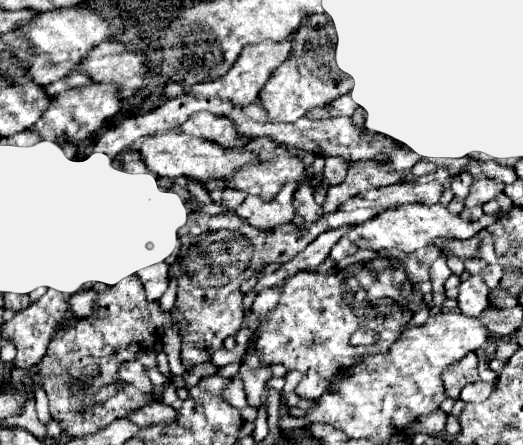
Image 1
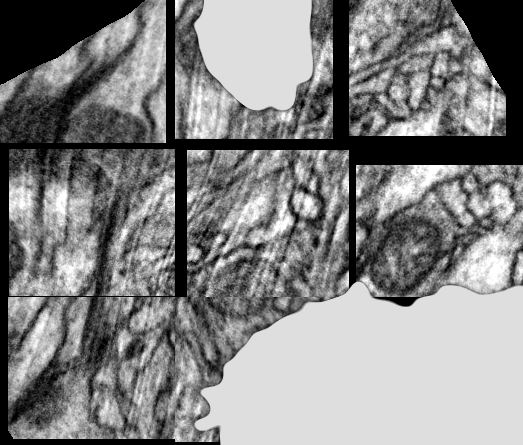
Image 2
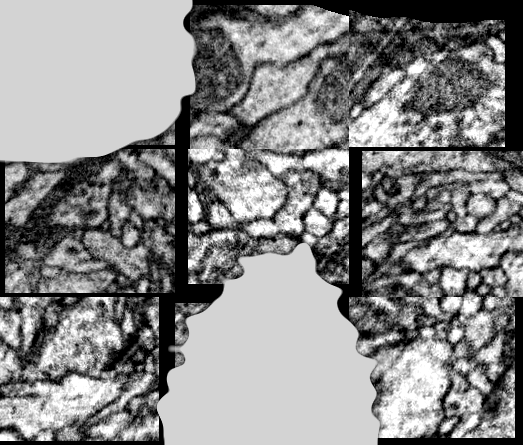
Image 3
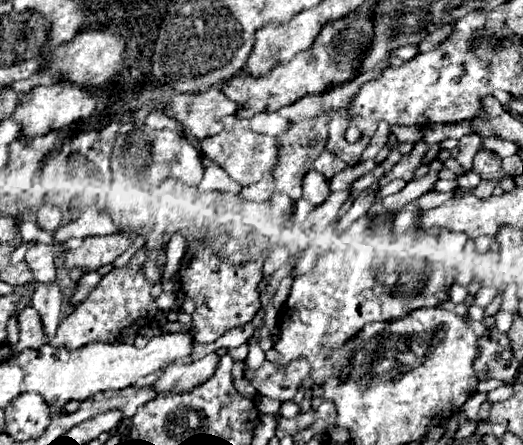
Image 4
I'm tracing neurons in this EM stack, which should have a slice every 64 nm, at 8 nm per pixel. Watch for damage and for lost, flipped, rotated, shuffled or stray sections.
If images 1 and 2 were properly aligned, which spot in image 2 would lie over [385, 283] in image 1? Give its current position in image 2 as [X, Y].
[410, 246]

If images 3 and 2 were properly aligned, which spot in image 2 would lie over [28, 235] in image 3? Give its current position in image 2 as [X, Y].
[91, 366]

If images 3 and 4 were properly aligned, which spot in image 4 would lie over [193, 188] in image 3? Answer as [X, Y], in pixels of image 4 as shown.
[198, 158]

